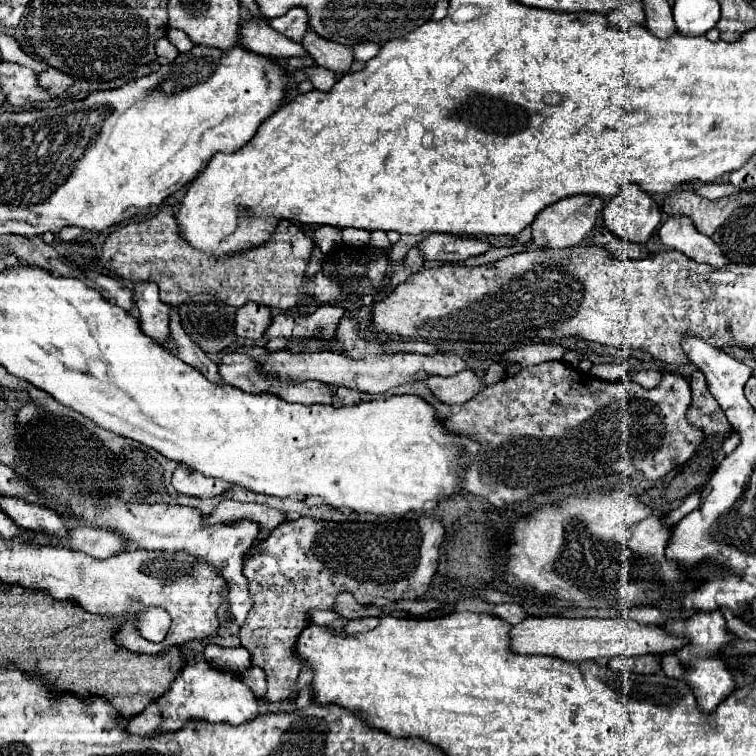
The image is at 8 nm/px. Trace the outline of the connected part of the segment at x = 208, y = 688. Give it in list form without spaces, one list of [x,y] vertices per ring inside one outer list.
[[[206,661],[186,663],[182,671],[170,683],[170,689],[156,699],[162,715],[162,725],[150,735],[156,737],[158,733],[172,733],[180,731],[188,721],[206,721],[206,723],[230,723],[242,725],[258,717],[258,699],[254,693],[242,683],[242,679],[230,671],[222,671],[212,667]]]

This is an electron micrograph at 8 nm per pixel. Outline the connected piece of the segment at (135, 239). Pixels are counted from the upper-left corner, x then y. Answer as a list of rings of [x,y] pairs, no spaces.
[[[164,207],[156,217],[140,223],[128,223],[112,231],[106,237],[100,261],[104,269],[132,283],[154,281],[160,287],[162,301],[170,305],[180,305],[198,293],[212,293],[222,303],[234,307],[256,301],[282,311],[308,307],[312,301],[318,305],[348,301],[352,287],[338,283],[338,267],[328,259],[322,261],[322,267],[312,277],[306,273],[312,251],[312,237],[308,237],[298,225],[282,221],[276,227],[270,243],[264,243],[254,251],[246,251],[246,255],[206,259],[202,251],[194,251],[186,241],[180,239],[174,211]]]

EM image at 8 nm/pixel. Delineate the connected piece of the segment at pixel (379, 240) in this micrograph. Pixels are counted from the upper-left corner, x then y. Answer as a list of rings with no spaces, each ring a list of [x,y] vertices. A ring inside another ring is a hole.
[[[374,231],[370,245],[378,247],[378,249],[384,249],[384,251],[390,251],[390,249],[392,249],[392,243],[388,241],[388,237],[386,237],[384,231]]]

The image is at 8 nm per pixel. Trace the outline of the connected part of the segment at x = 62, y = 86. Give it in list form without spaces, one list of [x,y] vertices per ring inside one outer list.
[[[50,67],[46,73],[40,73],[38,79],[40,79],[42,87],[46,87],[46,89],[48,89],[50,93],[54,93],[54,95],[64,93],[64,91],[74,83],[74,77],[66,75],[66,73],[60,71],[60,69],[54,69],[54,67]]]

